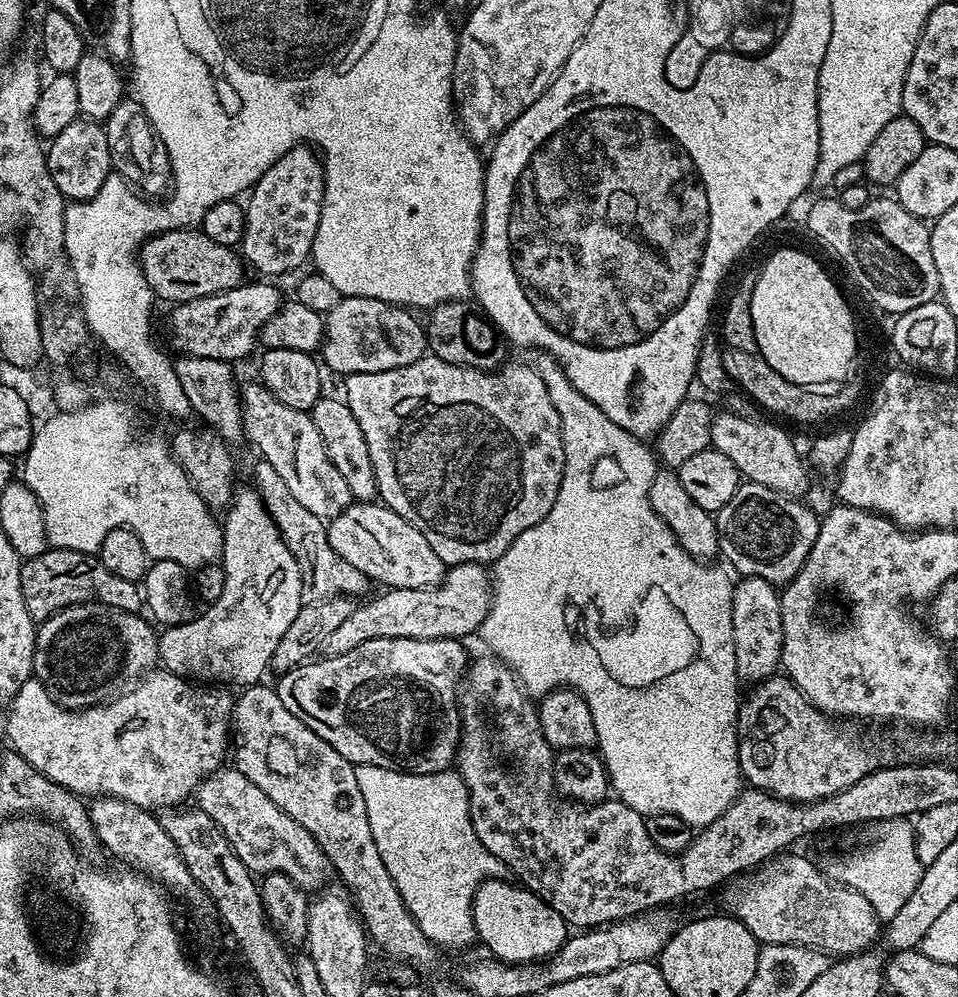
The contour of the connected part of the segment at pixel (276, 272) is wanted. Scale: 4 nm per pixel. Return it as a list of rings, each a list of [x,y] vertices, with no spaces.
[[[296,150],[291,154],[284,156],[281,158],[281,160],[276,162],[274,166],[272,166],[270,170],[266,172],[266,174],[262,174],[262,178],[257,182],[255,188],[251,189],[250,195],[247,197],[249,200],[248,204],[246,203],[246,211],[244,214],[244,239],[242,241],[242,249],[244,248],[244,254],[242,252],[242,256],[245,261],[248,259],[249,262],[252,263],[262,275],[264,275],[261,276],[264,278],[276,278],[272,276],[280,276],[283,274],[283,272],[292,272],[295,270],[295,268],[302,267],[304,263],[307,265],[312,255],[312,247],[314,246],[316,231],[318,230],[318,226],[322,223],[320,211],[324,205],[324,172],[323,169],[317,164],[317,161],[315,164],[315,162],[312,161],[306,153],[300,151],[304,150]]]

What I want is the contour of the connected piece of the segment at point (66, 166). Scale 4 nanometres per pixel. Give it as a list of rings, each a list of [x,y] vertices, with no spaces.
[[[77,118],[54,136],[49,146],[45,155],[46,166],[51,180],[65,199],[85,202],[95,197],[112,172],[113,155],[105,129],[99,123]]]

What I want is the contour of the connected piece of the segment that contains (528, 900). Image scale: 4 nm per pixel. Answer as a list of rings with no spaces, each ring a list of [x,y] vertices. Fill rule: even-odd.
[[[482,879],[476,887],[472,898],[472,923],[476,925],[479,943],[484,943],[497,961],[528,966],[548,960],[564,947],[570,936],[569,925],[546,901],[519,883],[490,879]]]

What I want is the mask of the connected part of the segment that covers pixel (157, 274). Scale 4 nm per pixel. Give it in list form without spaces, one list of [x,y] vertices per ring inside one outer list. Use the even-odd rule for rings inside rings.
[[[181,230],[151,235],[138,248],[138,268],[152,287],[153,297],[172,300],[173,305],[184,300],[213,296],[241,283],[244,272],[241,259],[233,249],[210,242],[203,230]]]

